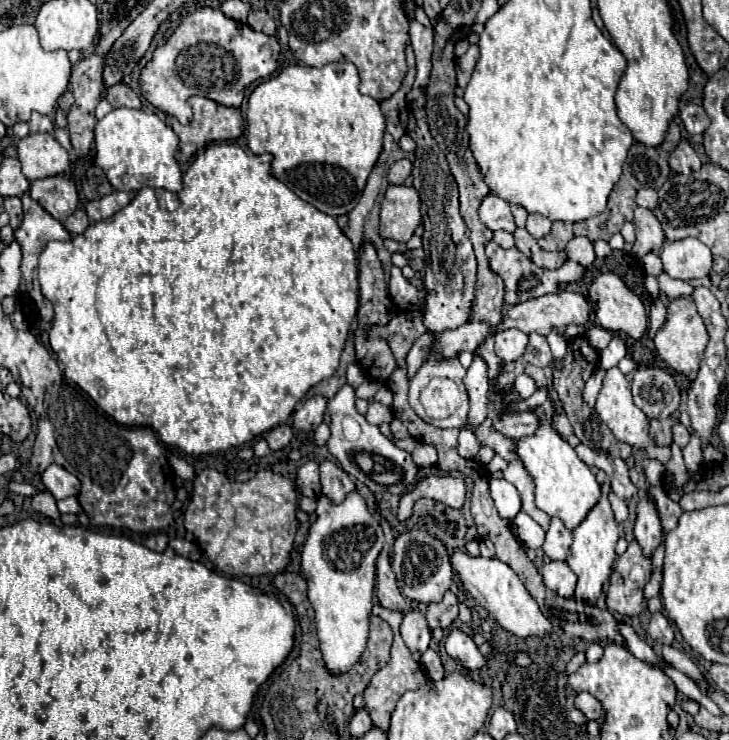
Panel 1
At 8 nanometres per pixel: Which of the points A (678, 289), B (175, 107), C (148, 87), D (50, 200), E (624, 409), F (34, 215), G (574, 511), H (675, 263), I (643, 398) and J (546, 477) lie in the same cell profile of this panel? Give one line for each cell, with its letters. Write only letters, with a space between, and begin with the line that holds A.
A
B C
D
E
F
G J
H
I

